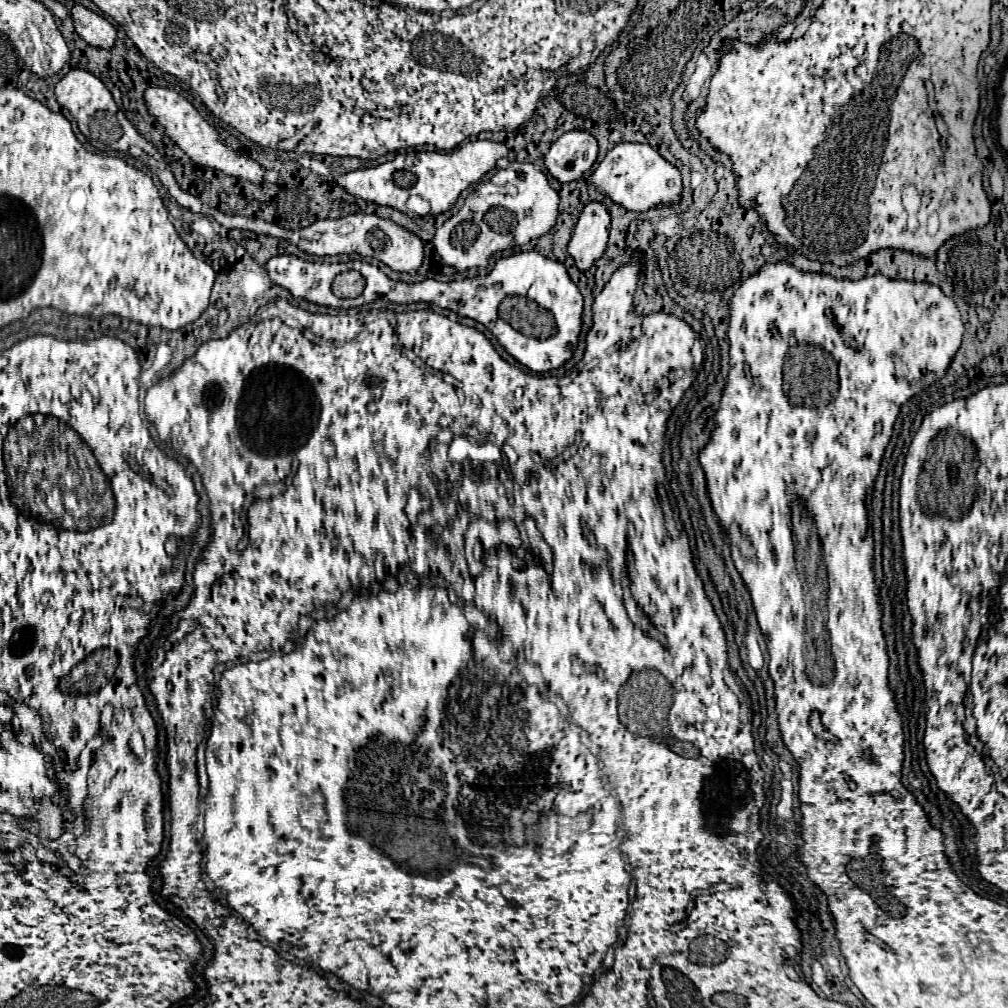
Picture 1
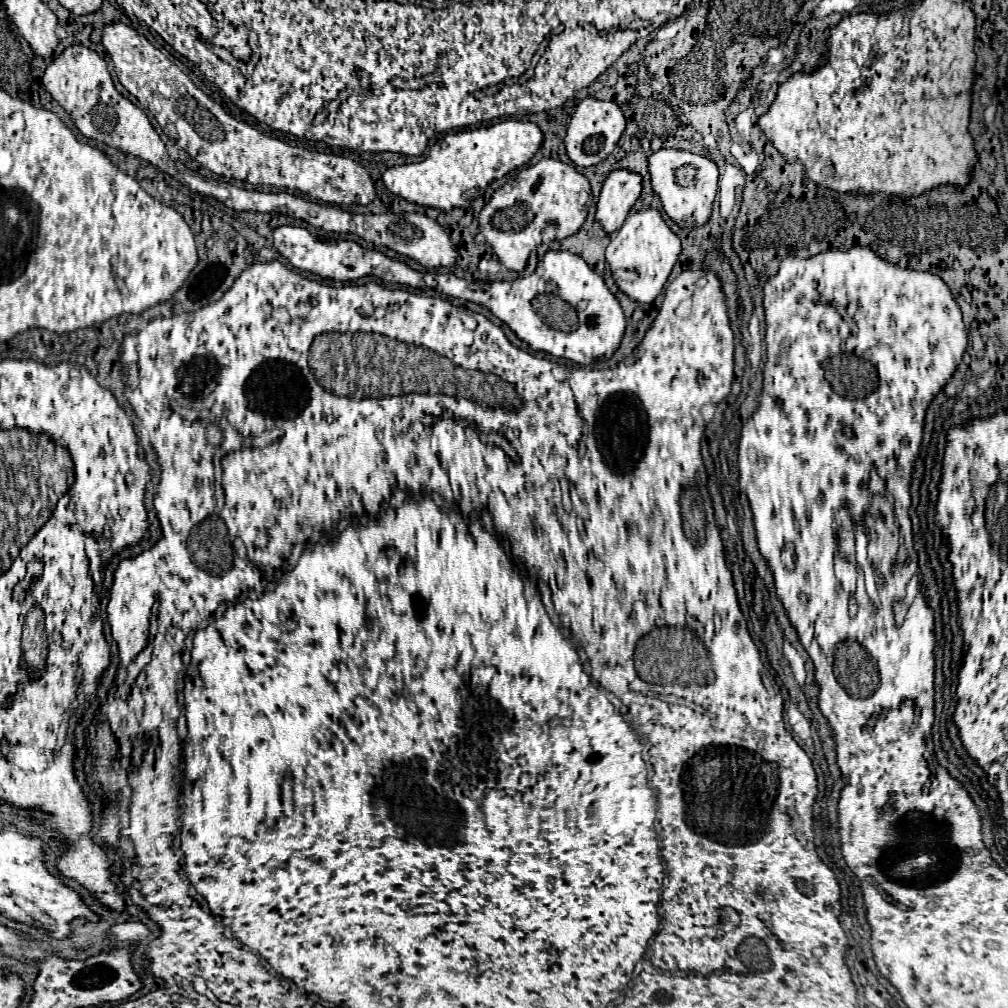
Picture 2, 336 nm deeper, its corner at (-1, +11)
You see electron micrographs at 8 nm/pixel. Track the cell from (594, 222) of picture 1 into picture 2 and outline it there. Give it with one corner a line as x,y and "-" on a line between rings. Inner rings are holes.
630,170
610,172
602,186
600,200
596,206
596,220
602,222
606,234
616,232
624,224
630,208
640,198
640,192
642,192
640,174

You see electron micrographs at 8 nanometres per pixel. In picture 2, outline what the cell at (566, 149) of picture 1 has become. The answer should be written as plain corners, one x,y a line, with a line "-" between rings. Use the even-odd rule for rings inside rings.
588,96
578,104
572,122
568,126
568,134
566,134
568,158
580,168
602,162
614,150
624,130
626,130
626,118
622,108
614,100
598,100
594,96

